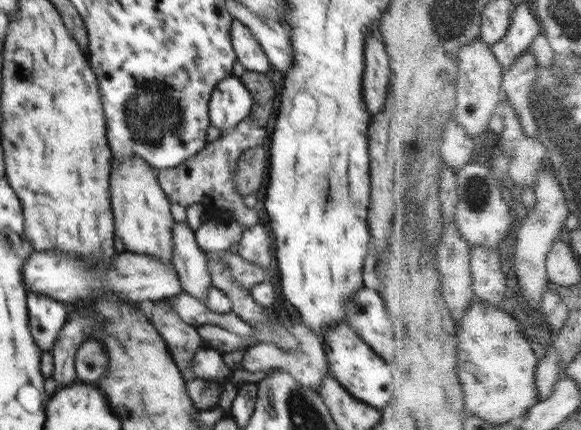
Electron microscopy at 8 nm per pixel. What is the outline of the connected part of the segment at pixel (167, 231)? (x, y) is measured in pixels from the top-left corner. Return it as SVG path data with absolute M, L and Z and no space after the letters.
M133 155L122 161L112 157L109 184L115 236L122 240L126 252L148 255L163 262L172 261L174 256L172 241L174 241L174 225L176 223L171 212L171 203L158 183L153 167L142 156Z

